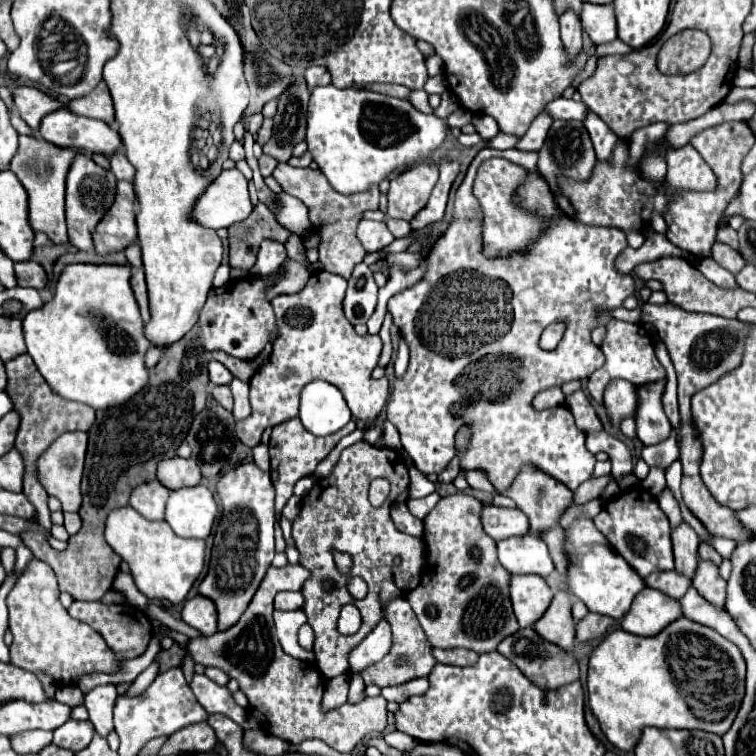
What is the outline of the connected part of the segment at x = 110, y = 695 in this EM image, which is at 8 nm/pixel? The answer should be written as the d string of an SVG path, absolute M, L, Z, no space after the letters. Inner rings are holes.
M97 686L85 694L85 708L99 736L107 736L113 730L115 700L117 700L115 686Z

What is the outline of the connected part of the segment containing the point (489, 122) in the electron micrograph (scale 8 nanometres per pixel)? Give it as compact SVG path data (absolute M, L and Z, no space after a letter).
M473 114L471 124L475 126L477 134L479 134L483 140L491 140L491 138L495 138L497 132L499 132L497 122L495 122L491 116L487 116L487 114Z

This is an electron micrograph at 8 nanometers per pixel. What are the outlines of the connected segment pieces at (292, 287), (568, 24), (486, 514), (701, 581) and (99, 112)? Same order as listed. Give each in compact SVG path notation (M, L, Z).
M297 262L289 264L285 278L279 280L277 288L269 290L267 298L273 298L277 294L295 294L295 292L301 292L301 288L305 288L309 276L311 276L311 272L303 264L297 264Z
M567 10L565 16L559 18L559 24L561 24L561 40L563 40L563 46L567 52L567 60L571 62L581 52L581 34L583 34L581 22L577 20L577 16L571 10Z
M483 504L481 524L483 524L483 530L493 540L503 540L509 536L521 536L529 532L529 520L521 510L501 508L495 504Z
M703 562L699 564L699 570L695 574L693 580L693 588L705 598L709 600L709 604L717 606L717 608L725 608L725 580L719 576L717 572L719 568L711 562Z
M99 82L97 88L93 88L93 92L81 96L81 98L73 98L69 100L69 110L79 114L79 116L87 116L87 118L97 118L107 122L109 126L115 124L115 110L113 110L113 102L111 102L111 94L105 82Z

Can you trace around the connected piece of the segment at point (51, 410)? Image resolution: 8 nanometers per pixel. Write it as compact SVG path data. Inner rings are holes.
M17 356L15 360L5 364L7 368L7 388L5 392L11 396L15 410L21 414L21 426L17 432L15 448L21 452L25 460L25 480L23 480L23 494L31 500L31 504L37 510L37 522L51 534L51 512L47 508L47 492L41 488L37 482L37 472L35 472L35 462L41 456L41 452L63 432L73 432L73 430L83 430L87 432L93 424L95 410L89 408L87 404L77 404L69 402L65 398L55 396L55 392L45 384L45 378L37 372L37 366L33 364L31 356Z

